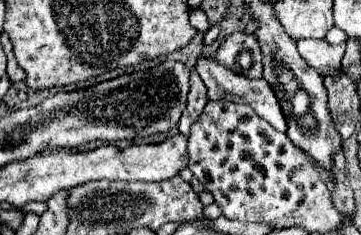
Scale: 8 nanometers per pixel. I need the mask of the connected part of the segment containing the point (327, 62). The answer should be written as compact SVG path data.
M301 39L297 42L297 48L307 64L313 66L321 76L333 76L341 68L345 44L333 46L325 40Z

